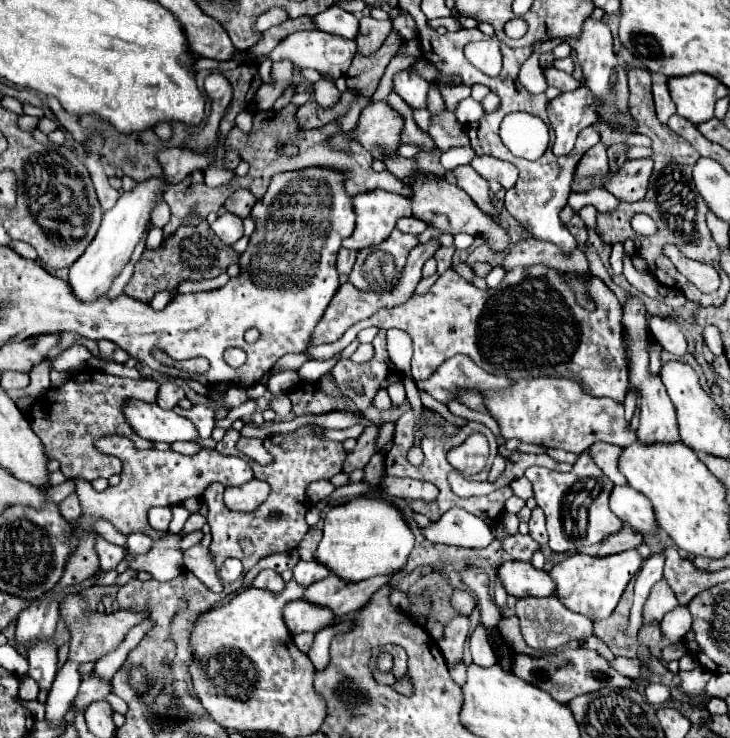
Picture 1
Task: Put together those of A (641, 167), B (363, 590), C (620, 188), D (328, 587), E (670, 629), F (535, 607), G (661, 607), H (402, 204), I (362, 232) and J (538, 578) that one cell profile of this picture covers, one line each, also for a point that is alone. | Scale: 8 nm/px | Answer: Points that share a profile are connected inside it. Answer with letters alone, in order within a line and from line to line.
A C
B D
E
F
G
H I
J

